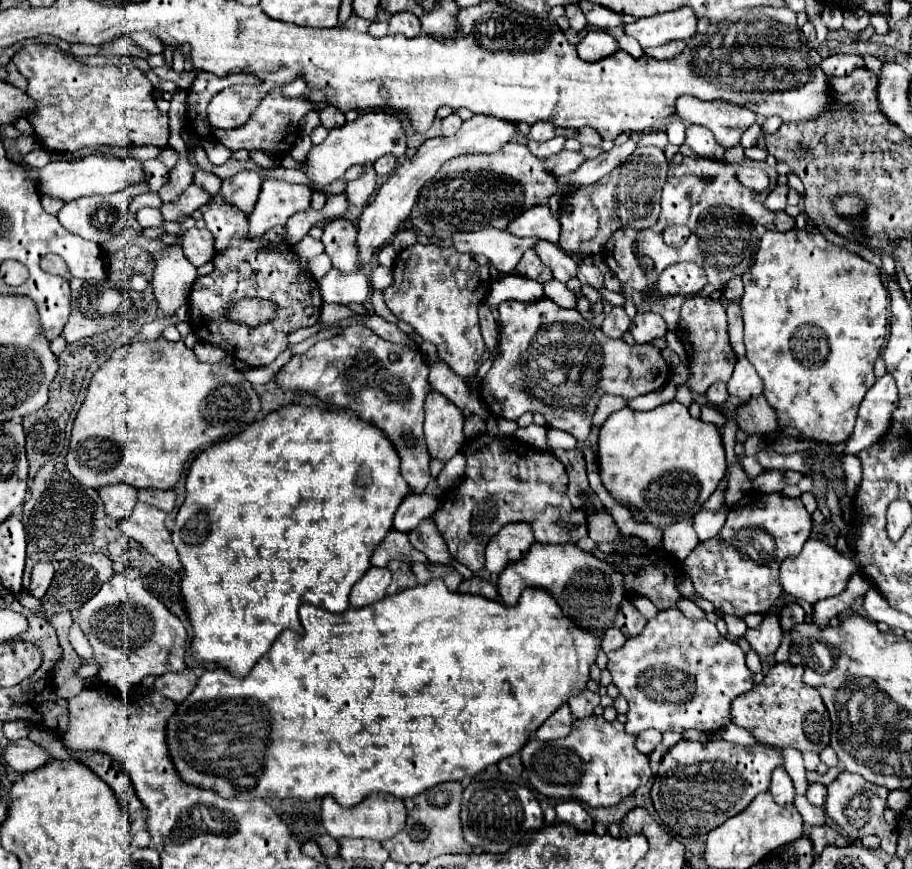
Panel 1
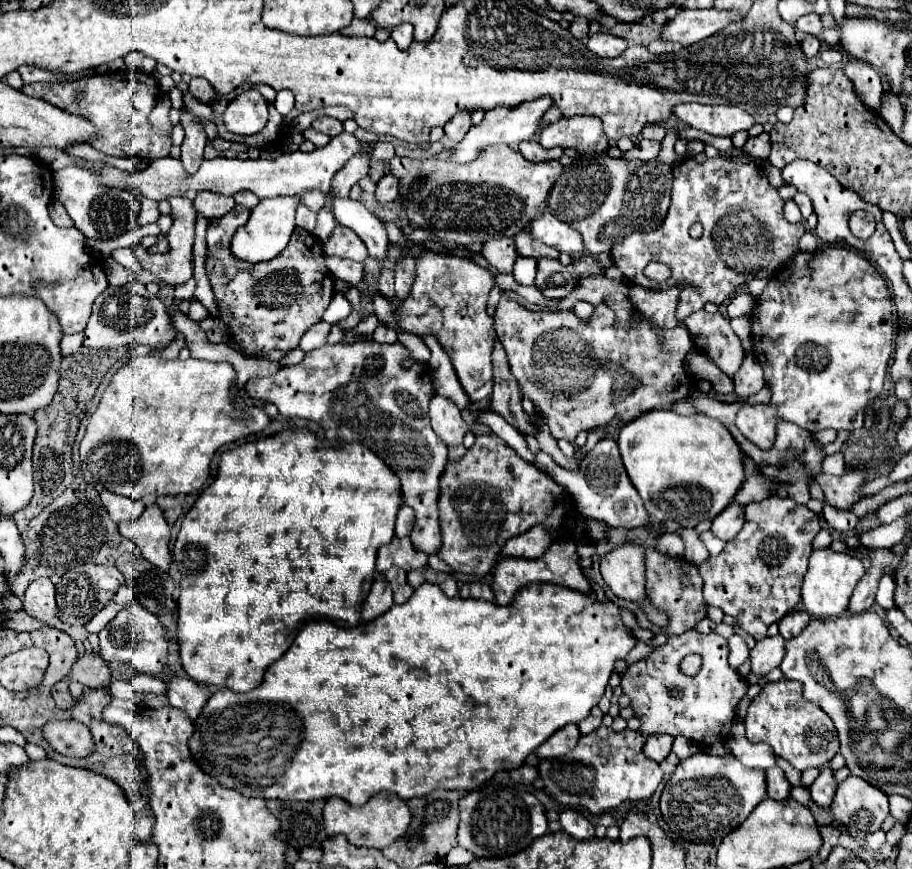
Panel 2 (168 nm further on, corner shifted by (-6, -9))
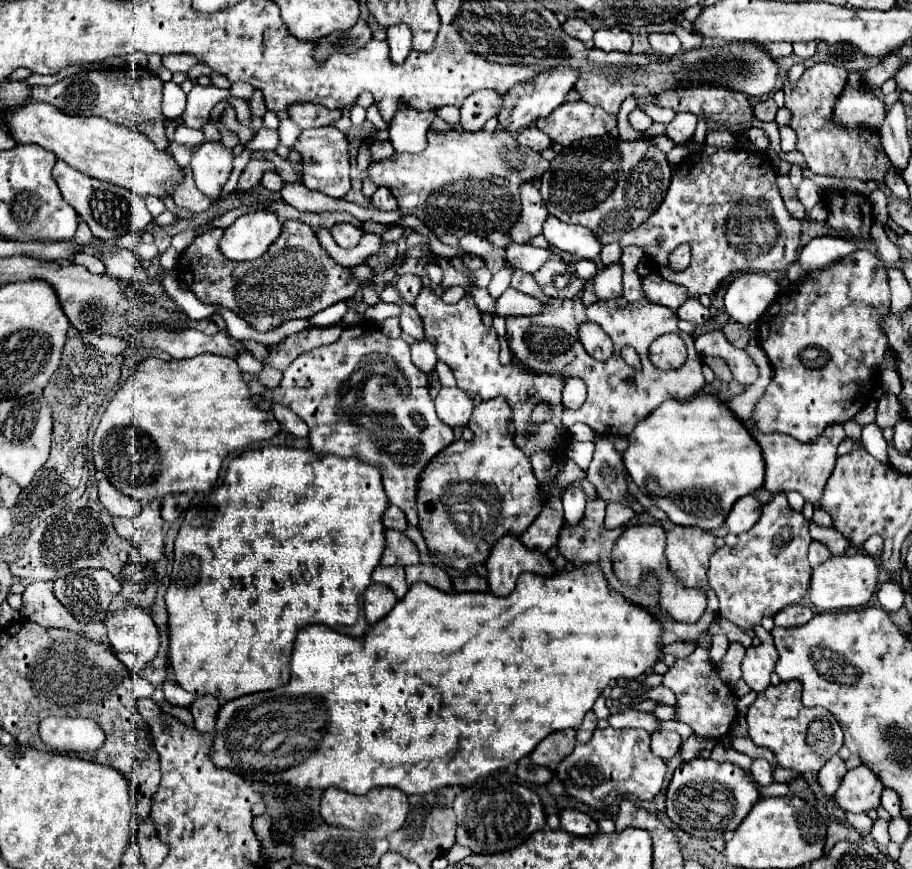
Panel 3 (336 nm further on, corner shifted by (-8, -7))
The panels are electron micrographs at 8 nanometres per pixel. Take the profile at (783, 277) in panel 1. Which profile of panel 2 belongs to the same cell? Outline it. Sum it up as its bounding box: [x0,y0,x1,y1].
[737,247,895,449]

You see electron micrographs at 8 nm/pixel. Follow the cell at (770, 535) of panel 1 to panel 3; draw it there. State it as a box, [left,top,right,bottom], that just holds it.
[709,493,811,629]

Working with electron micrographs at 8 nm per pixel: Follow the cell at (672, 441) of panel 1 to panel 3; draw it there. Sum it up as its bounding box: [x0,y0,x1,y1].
[623,395,763,529]

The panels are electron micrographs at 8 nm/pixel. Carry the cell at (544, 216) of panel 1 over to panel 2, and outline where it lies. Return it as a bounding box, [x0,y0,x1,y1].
[531,213,583,255]

